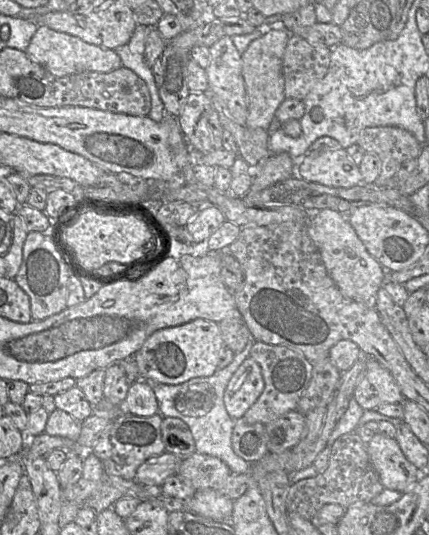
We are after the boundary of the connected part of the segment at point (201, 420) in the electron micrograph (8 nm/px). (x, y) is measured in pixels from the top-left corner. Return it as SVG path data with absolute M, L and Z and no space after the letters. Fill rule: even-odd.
M250 341L246 348L235 353L232 362L224 369L218 369L209 377L197 377L179 385L154 384L159 414L163 417L173 417L185 422L195 441L196 452L211 455L222 460L231 470L232 474L244 474L249 472L253 464L248 463L235 454L231 444L232 431L235 420L228 414L224 405L224 392L232 375L249 357L252 343Z

